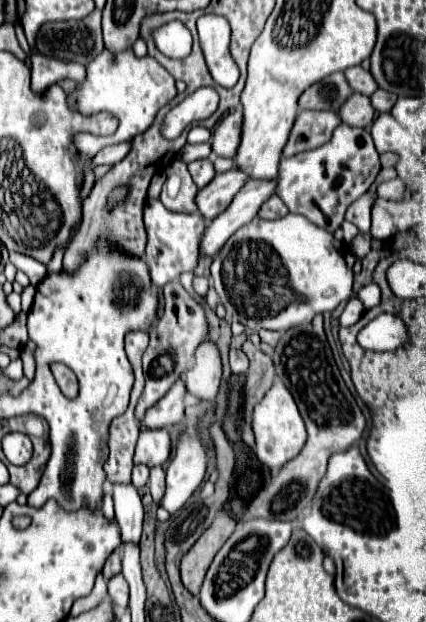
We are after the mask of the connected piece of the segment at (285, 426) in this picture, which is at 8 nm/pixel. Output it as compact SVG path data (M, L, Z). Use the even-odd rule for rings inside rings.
M277 381L267 395L263 397L261 403L255 405L253 411L253 433L255 433L255 453L259 457L259 461L267 467L277 467L277 465L285 465L289 459L297 457L299 451L303 449L305 441L307 441L307 431L305 431L305 423L303 417L295 405L295 399L291 397L291 391Z

